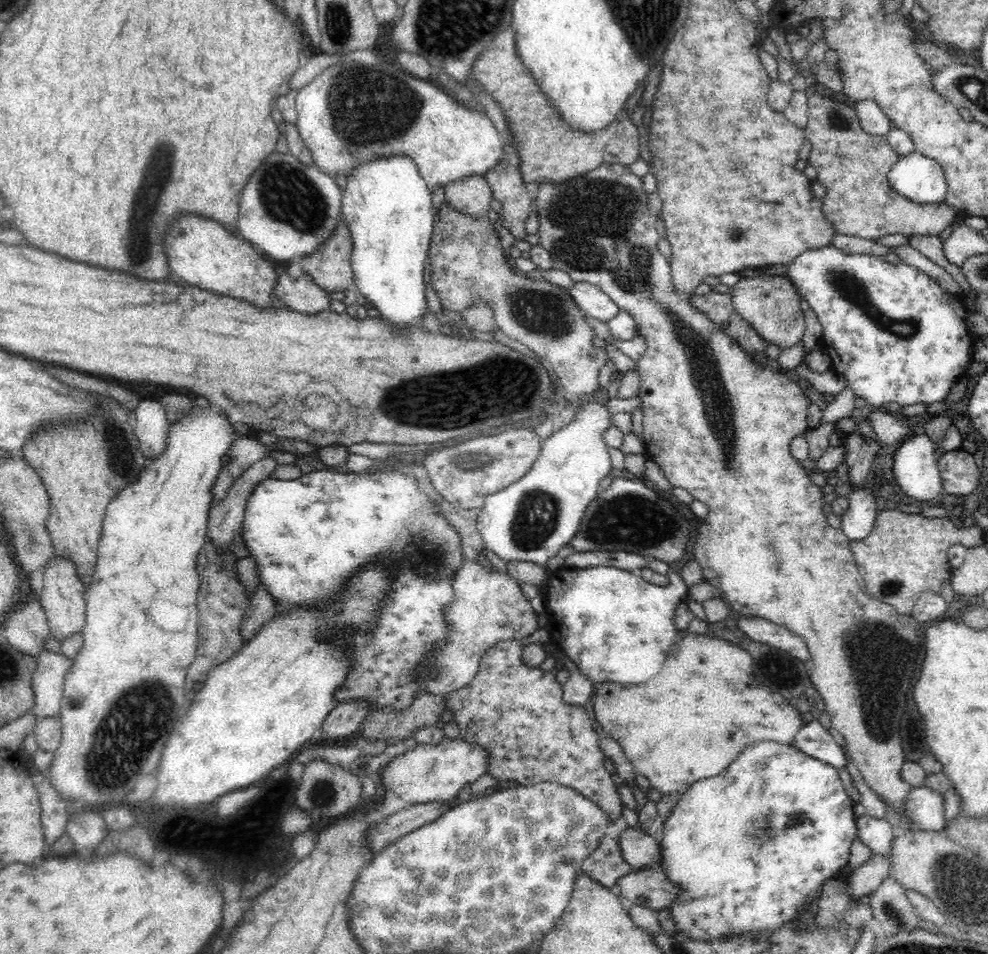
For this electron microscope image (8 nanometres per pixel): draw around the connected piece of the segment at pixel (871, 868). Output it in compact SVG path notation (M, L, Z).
M890 853L887 859L884 859L882 855L872 854L851 874L849 881L843 879L843 888L854 900L860 896L871 894L886 877L890 876L890 866Z

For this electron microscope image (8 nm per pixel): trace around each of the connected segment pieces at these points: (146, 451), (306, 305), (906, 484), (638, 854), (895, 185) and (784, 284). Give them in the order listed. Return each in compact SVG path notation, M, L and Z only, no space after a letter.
M142 400L131 418L142 456L147 462L152 462L165 451L170 435L171 424L167 421L164 407L156 400Z
M280 264L273 267L278 275L273 296L282 306L303 316L318 316L328 312L332 302L329 294L319 288L308 273L304 273L300 280L292 281L286 271L287 267Z
M925 433L921 436L910 436L901 442L893 452L892 464L892 474L896 484L910 498L928 504L930 500L944 492L934 446Z
M622 831L618 836L620 855L633 868L656 867L660 855L659 843L644 831Z
M916 151L899 157L887 179L898 196L918 205L941 205L949 188L942 167Z
M761 272L751 279L740 279L730 289L731 306L734 313L746 320L753 332L758 333L766 346L778 346L781 352L790 350L802 341L805 333L804 312L800 308L801 298L787 276L766 275Z

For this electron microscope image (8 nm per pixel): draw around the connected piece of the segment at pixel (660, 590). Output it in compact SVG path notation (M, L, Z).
M598 566L585 569L565 567L553 572L548 579L543 591L543 611L549 616L549 623L546 628L550 634L550 644L560 649L564 655L568 655L570 661L574 663L574 667L576 667L590 683L596 687L602 683L616 682L616 684L624 684L624 686L629 687L630 685L641 685L642 683L648 682L660 672L662 665L666 662L670 648L672 648L672 645L679 637L678 632L676 632L676 627L674 627L674 617L677 612L677 606L687 599L686 585L684 585L684 581L682 581L681 574L676 574L674 570L669 570L669 583L662 587L646 583L644 579L639 578L636 574L624 572L624 570L618 570L615 567Z

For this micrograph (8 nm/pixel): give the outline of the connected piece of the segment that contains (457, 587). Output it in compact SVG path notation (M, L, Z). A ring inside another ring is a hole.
M464 559L461 569L452 580L455 597L445 608L445 621L449 630L449 637L445 638L447 645L429 660L429 665L419 670L419 685L430 694L443 697L452 691L467 687L474 680L482 657L489 651L489 648L502 641L522 641L536 630L537 617L532 613L530 602L526 601L520 592L520 584L516 579L499 574L481 560Z

